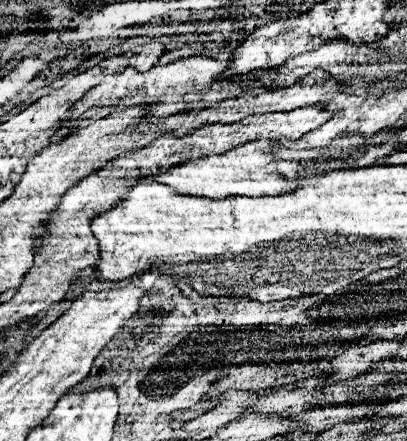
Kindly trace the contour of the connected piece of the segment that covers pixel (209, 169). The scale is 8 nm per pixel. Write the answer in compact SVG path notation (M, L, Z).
M245 142L235 148L231 148L225 154L209 154L201 158L191 158L183 164L177 164L173 168L147 174L141 180L155 180L161 184L167 184L169 188L177 192L187 194L199 194L199 196L211 196L211 198L227 198L233 194L241 196L265 196L265 194L285 194L291 190L289 184L283 184L279 180L281 174L275 174L269 170L267 164L275 162L275 158L267 152L265 142Z

